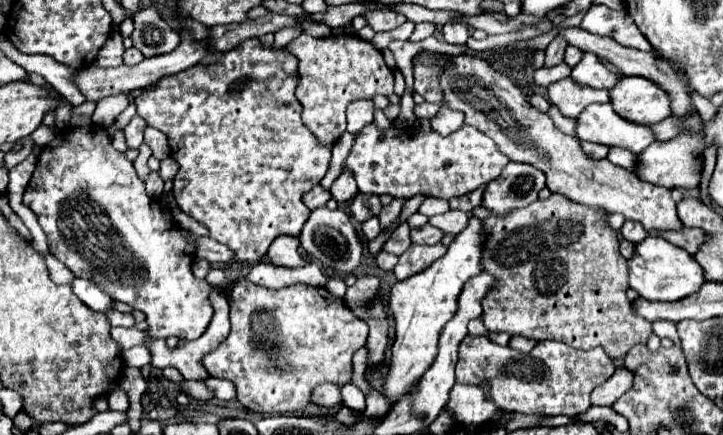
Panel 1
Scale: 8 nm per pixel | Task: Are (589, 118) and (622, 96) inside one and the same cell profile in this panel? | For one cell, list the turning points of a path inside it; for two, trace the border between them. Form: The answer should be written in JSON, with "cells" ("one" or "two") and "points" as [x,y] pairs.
{"cells":"two","points":[[609,102],[622,119],[636,125],[650,126]]}

